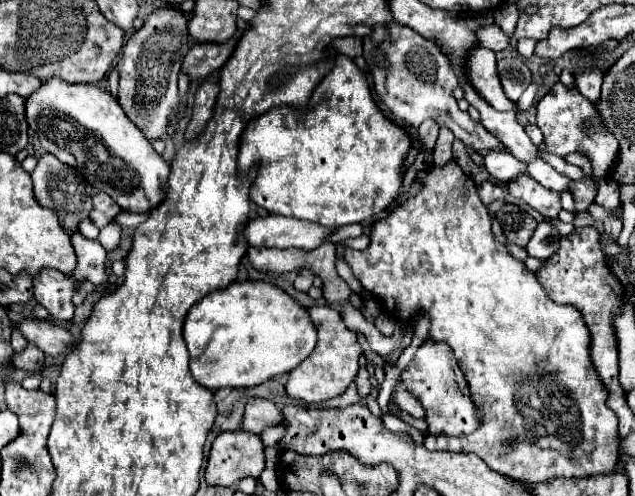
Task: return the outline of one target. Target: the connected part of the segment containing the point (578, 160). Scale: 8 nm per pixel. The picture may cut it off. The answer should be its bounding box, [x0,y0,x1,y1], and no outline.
[566,153,594,177]

